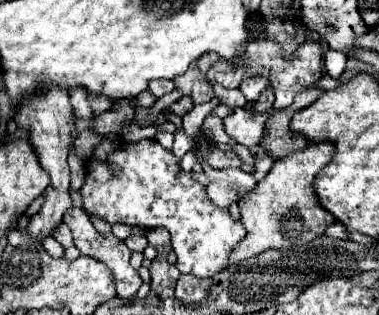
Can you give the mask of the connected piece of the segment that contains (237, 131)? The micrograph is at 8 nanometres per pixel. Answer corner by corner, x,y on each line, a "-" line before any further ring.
233,108
231,114
223,120
225,132
245,148
255,148
263,140
267,114
255,114
245,108

